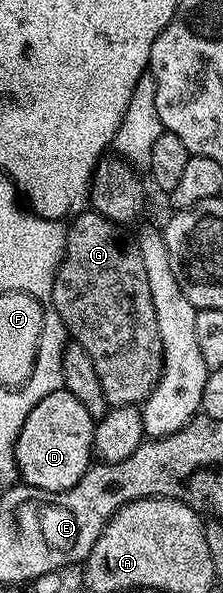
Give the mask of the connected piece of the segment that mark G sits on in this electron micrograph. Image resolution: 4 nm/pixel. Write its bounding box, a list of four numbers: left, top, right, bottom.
[49,211,163,406]

